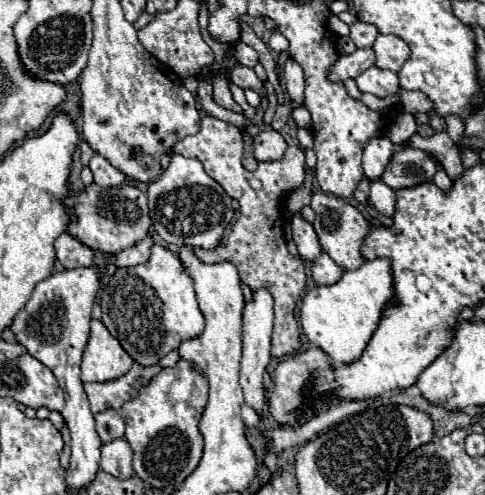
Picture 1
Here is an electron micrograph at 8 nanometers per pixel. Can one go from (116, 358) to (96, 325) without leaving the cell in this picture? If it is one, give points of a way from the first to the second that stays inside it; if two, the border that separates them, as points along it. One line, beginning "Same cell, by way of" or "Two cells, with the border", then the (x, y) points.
Same cell, by way of (106, 354)

